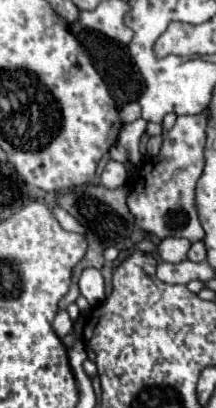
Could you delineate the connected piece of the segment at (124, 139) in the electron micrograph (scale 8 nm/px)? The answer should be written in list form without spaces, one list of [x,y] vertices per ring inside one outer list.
[[[137,119],[137,121],[133,121],[133,123],[127,123],[127,125],[121,129],[121,133],[119,133],[119,143],[127,149],[129,161],[131,161],[135,167],[139,167],[139,165],[141,165],[141,159],[143,159],[143,155],[141,155],[141,151],[139,151],[139,141],[141,141],[141,135],[145,133],[145,127],[147,127],[147,123],[145,123],[143,119]]]

